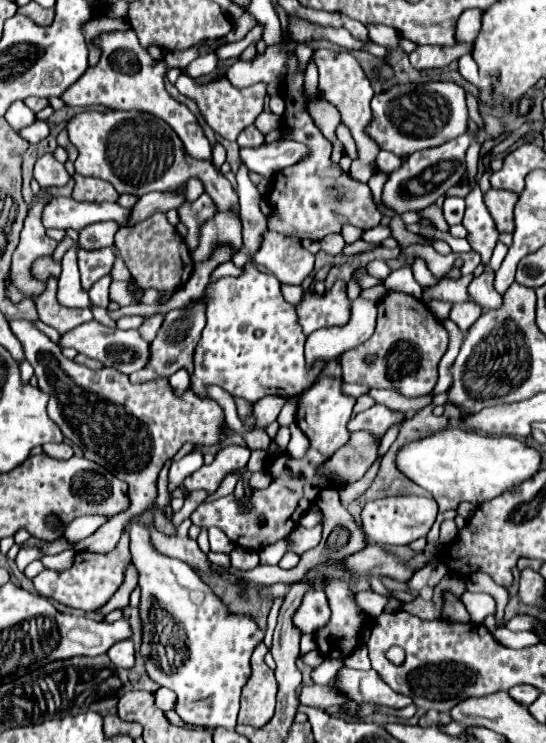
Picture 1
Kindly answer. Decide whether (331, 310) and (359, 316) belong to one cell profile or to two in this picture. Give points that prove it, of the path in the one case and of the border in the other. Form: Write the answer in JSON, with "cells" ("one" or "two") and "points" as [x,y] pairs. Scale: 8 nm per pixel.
{"cells":"two","points":[[307,337],[322,327],[346,324],[349,319],[349,306],[351,306],[351,302]]}

